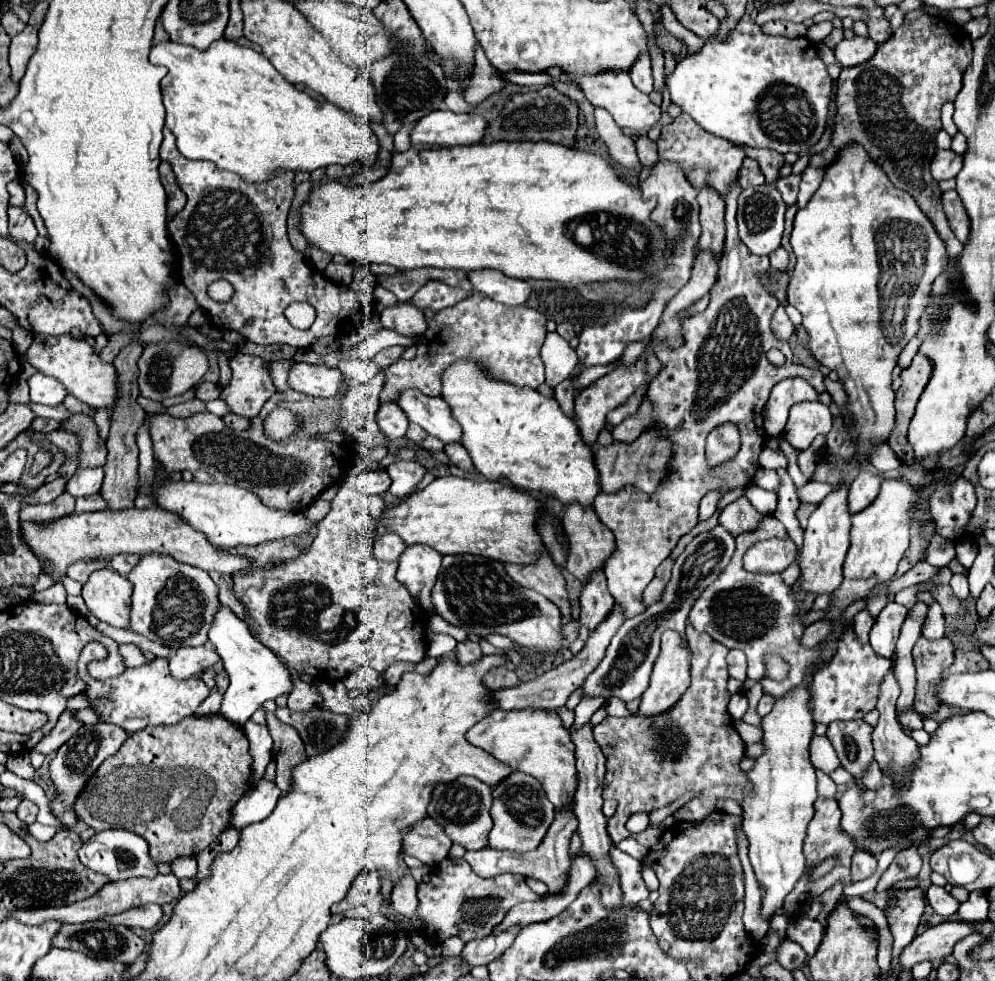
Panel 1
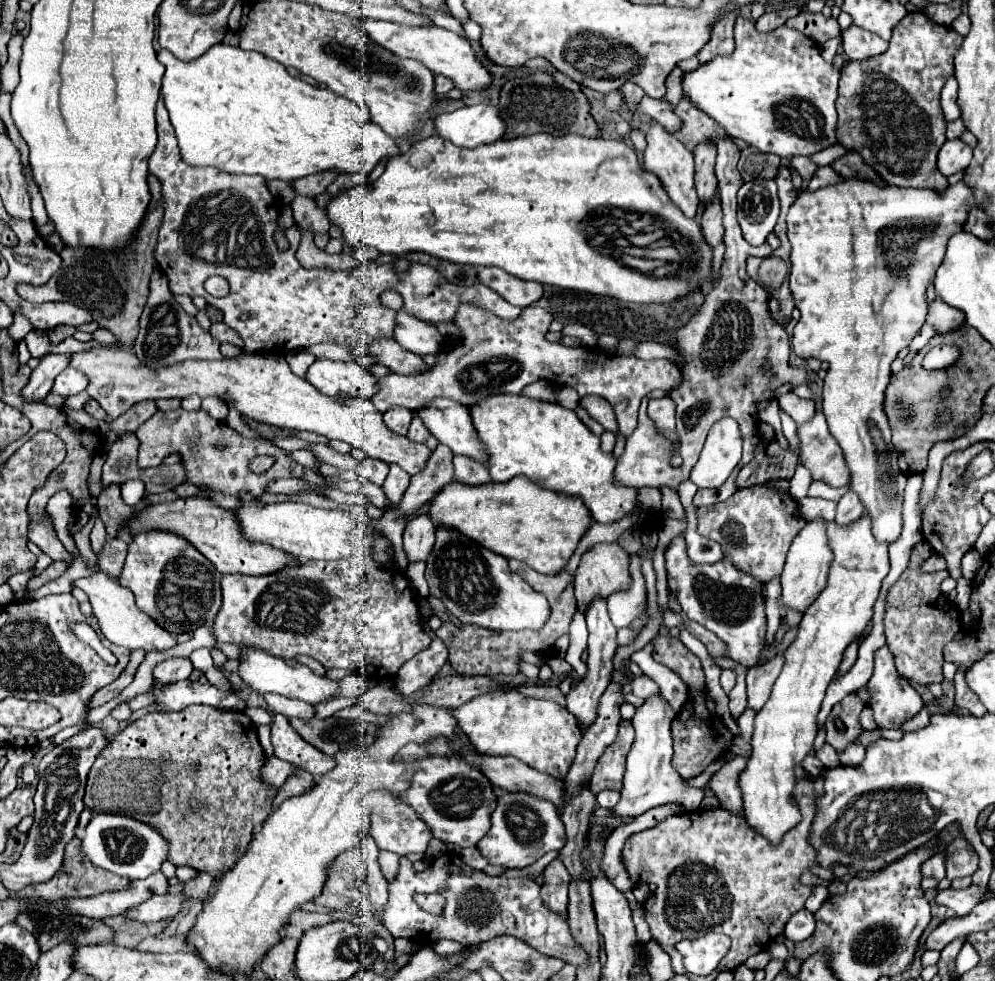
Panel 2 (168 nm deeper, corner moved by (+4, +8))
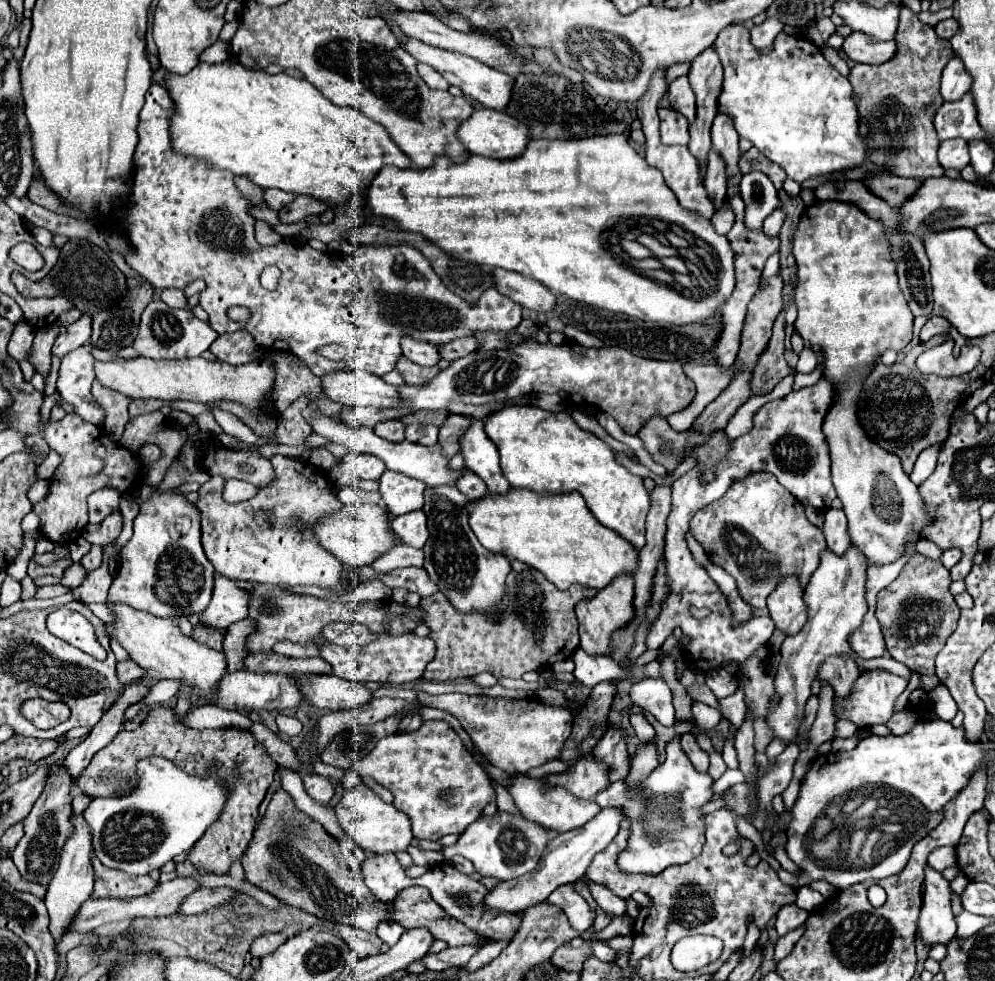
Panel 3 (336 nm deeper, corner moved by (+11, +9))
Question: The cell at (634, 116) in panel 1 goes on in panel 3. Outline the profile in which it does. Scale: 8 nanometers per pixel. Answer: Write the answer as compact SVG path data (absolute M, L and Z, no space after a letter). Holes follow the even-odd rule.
M658 109L660 139L664 145L688 145L688 119L674 109Z

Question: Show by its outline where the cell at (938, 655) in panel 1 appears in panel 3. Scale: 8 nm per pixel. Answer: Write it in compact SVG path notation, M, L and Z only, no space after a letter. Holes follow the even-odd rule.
M914 553L906 561L902 573L876 597L876 617L882 625L886 649L892 659L904 663L914 673L934 675L934 659L958 625L960 607L956 605L954 595L948 591L950 583L950 571L940 559L928 559L920 553ZM912 633L918 633L916 641L910 639Z

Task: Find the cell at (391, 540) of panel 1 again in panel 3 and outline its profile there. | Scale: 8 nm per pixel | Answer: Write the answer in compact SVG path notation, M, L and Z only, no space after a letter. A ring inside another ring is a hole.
M450 415L440 425L438 443L442 445L444 453L448 453L448 457L454 457L460 451L460 437L466 433L470 425L472 425L472 415Z

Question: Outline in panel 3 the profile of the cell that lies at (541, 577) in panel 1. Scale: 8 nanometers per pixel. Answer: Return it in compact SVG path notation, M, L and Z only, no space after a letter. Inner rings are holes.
M514 559L512 571L506 579L504 599L498 603L498 613L502 617L500 623L494 623L492 615L484 615L484 611L456 611L448 597L438 591L432 597L422 597L418 605L422 615L416 611L406 611L402 615L388 617L384 629L388 629L390 635L412 633L418 623L424 623L430 629L428 637L436 643L436 657L424 671L424 679L428 681L454 681L474 677L482 671L488 671L494 677L518 679L526 671L548 669L556 661L568 659L572 651L578 649L578 621L574 607L594 595L596 589L582 585L572 585L572 589L560 591L540 571ZM566 645L570 645L570 653L566 653L566 657L554 657Z

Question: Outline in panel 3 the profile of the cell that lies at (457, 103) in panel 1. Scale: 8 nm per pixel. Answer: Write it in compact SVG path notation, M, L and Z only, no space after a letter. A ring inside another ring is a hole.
M418 63L418 73L420 77L424 79L424 83L430 87L430 89L448 89L450 83L430 65L424 65L424 63Z

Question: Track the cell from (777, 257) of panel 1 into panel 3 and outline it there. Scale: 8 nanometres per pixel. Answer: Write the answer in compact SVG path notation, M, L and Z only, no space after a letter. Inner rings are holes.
M778 207L778 209L774 209L774 211L764 219L764 227L762 227L762 229L764 229L764 233L768 233L768 235L778 235L782 223L784 223L784 211L782 211L782 207Z

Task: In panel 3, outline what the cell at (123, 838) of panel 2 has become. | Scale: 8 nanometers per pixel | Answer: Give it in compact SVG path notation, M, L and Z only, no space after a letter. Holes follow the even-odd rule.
M146 757L136 763L136 785L120 797L92 799L84 817L92 825L94 853L112 867L132 875L160 869L180 853L188 853L206 829L220 817L230 783L210 765L202 775L188 775L164 757Z

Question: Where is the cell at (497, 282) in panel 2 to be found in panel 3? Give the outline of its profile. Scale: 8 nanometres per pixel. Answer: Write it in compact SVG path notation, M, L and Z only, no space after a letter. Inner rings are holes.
M496 269L494 277L496 277L496 289L500 293L506 293L506 297L512 297L526 309L548 313L556 307L556 295L532 277L524 277L508 269Z

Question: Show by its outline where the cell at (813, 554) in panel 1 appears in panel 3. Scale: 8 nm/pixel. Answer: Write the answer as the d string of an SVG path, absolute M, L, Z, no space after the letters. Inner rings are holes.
M786 577L776 591L768 597L768 611L778 631L786 635L796 635L806 623L804 591L796 577Z

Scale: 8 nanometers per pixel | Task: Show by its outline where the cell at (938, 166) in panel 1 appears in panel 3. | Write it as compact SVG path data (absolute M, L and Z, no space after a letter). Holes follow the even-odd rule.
M948 139L940 143L938 161L944 169L964 169L970 163L968 155L968 141L964 139Z

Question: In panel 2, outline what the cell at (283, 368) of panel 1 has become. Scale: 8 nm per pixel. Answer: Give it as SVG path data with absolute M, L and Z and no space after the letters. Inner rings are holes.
M155 270L155 274L151 276L151 294L141 314L141 330L135 340L133 350L135 350L135 356L141 360L141 364L151 370L167 368L167 366L173 366L185 360L221 360L224 358L219 352L219 342L215 342L209 332L203 332L197 320L189 316L181 308L181 304L175 300L173 292L169 290L167 276L161 270Z

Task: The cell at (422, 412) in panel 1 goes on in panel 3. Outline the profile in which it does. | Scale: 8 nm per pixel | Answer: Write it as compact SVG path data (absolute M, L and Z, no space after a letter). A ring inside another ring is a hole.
M476 419L472 423L472 429L468 429L468 433L464 433L464 441L460 441L460 443L462 443L466 467L488 485L490 493L502 495L512 489L512 485L508 483L508 479L502 473L498 449L486 437L484 425L480 425L480 419Z

